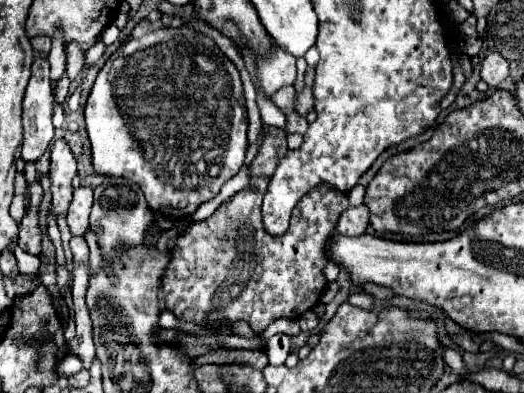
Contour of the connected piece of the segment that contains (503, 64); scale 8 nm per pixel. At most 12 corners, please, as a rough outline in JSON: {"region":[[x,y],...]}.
{"region":[[486,50],[480,78],[498,86],[508,76],[508,60]]}

